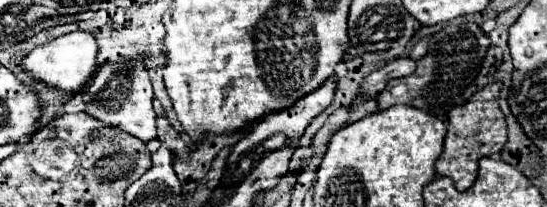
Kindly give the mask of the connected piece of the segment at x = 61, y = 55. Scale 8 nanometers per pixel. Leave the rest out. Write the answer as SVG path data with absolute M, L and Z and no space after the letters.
M74 31L74 33L62 35L50 43L46 43L46 45L32 49L26 55L22 67L24 67L24 71L32 73L34 79L40 79L52 87L58 87L64 91L80 91L82 87L86 87L90 83L92 75L96 73L94 59L96 59L94 37L86 31Z

